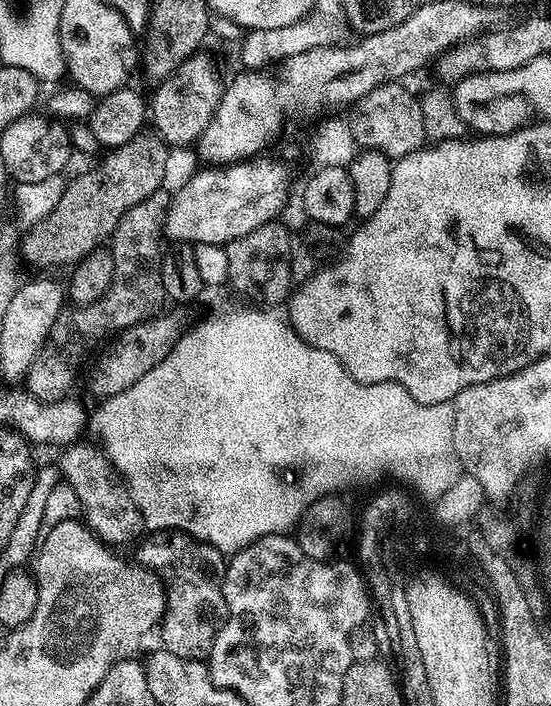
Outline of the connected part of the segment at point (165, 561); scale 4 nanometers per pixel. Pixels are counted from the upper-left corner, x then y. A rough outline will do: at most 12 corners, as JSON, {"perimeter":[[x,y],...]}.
{"perimeter":[[183,534],[134,553],[164,581],[163,647],[207,661],[226,620],[225,557]]}

